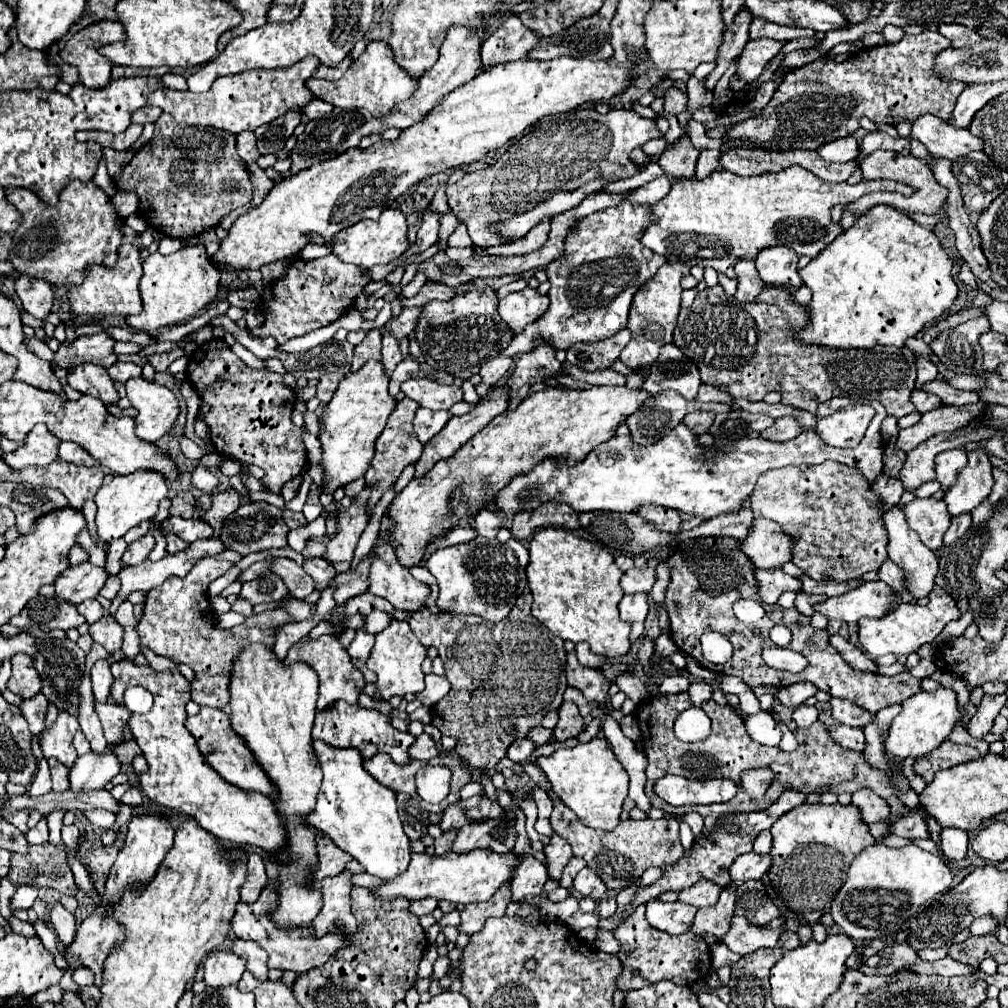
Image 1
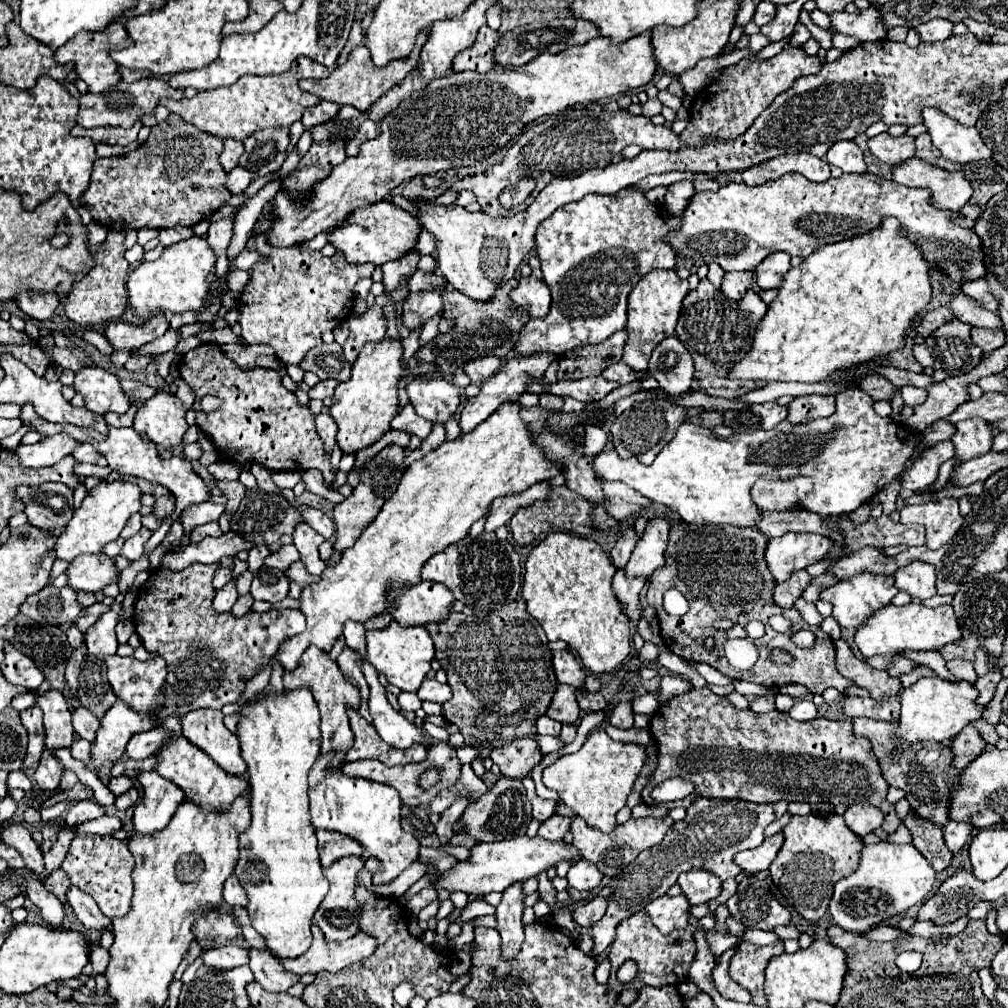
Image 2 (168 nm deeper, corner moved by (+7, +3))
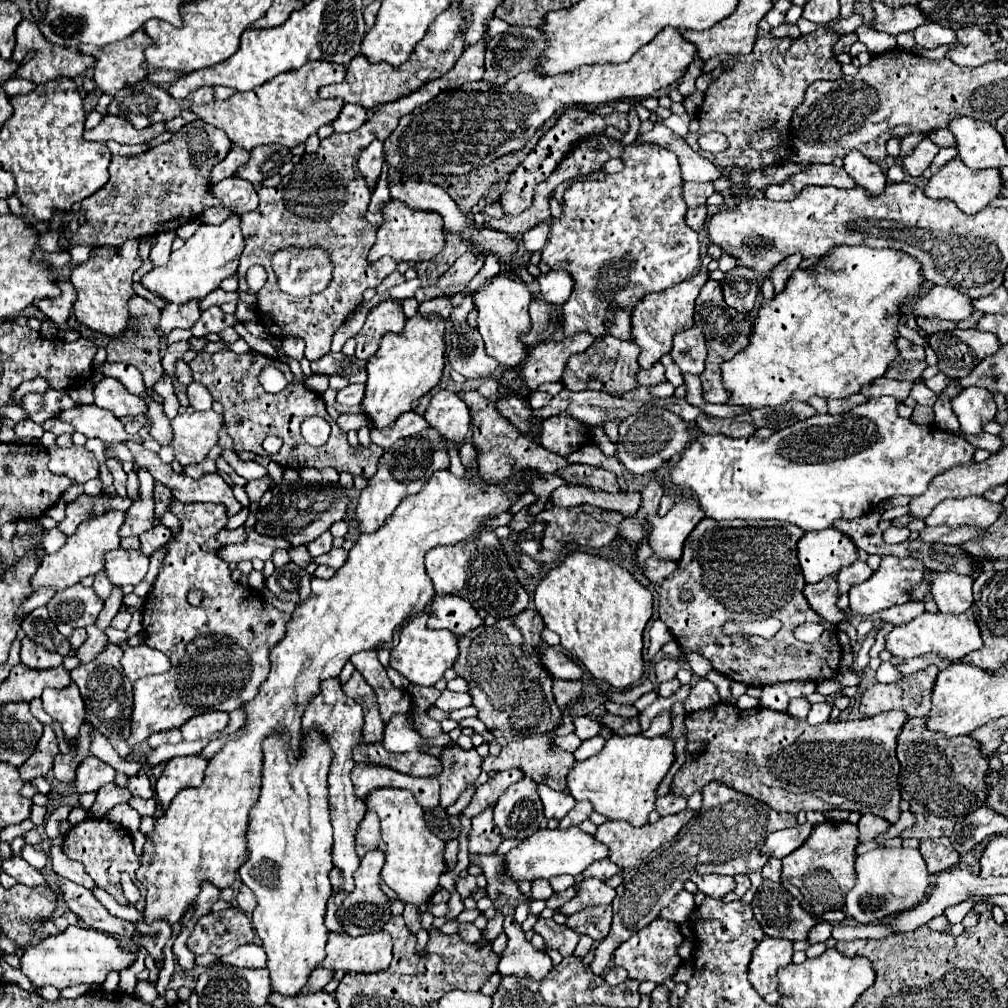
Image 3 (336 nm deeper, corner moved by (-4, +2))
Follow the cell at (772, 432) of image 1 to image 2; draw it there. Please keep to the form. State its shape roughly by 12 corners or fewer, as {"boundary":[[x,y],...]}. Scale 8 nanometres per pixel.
{"boundary":[[807,395],[789,403],[789,421],[807,423],[835,411],[833,395]]}

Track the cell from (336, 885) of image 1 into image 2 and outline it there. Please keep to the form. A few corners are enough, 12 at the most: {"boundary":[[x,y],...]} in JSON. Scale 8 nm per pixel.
{"boundary":[[337,859],[325,869],[329,893],[313,917],[327,941],[359,929],[357,873],[365,859]]}

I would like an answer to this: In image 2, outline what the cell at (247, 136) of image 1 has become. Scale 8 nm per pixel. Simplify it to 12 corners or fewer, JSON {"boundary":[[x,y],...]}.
{"boundary":[[235,139],[223,141],[219,161],[229,173],[237,167],[243,153],[243,143]]}

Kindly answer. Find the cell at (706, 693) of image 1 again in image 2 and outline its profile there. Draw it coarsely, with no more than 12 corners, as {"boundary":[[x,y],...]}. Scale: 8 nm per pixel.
{"boundary":[[665,675],[659,683],[659,705],[675,695],[691,691],[691,683],[677,675]]}

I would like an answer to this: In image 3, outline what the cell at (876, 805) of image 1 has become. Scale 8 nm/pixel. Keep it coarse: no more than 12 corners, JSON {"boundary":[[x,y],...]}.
{"boundary":[[862,814],[860,840],[868,842],[890,828],[874,814]]}

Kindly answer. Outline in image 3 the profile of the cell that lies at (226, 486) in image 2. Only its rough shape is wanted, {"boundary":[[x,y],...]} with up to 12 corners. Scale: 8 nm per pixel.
{"boundary":[[268,476],[244,486],[250,498],[250,512],[258,510],[260,496],[272,488]]}

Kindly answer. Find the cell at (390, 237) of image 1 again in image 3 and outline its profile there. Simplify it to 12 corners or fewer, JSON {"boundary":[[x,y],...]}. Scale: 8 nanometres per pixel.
{"boundary":[[398,200],[382,206],[368,260],[434,258],[444,246],[442,216]]}

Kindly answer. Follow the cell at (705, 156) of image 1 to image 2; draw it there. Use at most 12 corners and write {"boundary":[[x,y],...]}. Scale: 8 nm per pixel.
{"boundary":[[697,175],[693,181],[696,192],[716,192],[719,181]]}

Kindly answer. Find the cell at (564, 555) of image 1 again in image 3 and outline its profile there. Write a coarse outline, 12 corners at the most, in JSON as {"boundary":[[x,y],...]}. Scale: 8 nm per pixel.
{"boundary":[[580,550],[538,582],[546,628],[594,678],[642,676],[652,594]]}

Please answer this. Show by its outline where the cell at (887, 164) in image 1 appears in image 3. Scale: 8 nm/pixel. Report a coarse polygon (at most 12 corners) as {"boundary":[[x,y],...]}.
{"boundary":[[954,158],[926,182],[948,198],[976,214],[1002,188],[996,168],[972,170]]}

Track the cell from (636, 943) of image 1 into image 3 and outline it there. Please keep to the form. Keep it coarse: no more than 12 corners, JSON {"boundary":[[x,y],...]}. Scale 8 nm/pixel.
{"boundary":[[656,918],[614,952],[628,978],[662,984],[684,934]]}

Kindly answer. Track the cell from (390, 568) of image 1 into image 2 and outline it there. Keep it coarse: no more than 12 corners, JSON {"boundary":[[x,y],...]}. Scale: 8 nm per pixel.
{"boundary":[[421,581],[395,591],[391,615],[403,627],[449,617],[453,593]]}

